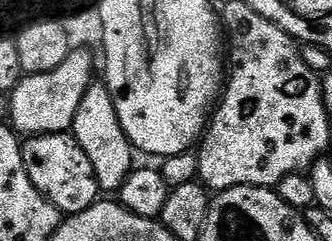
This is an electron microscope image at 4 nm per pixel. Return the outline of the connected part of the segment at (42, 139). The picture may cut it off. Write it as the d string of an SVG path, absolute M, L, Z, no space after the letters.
M72 133L35 134L26 137L21 143L23 168L27 168L27 176L35 188L62 215L75 216L87 208L91 208L99 200L95 168L91 168L91 160L87 160L87 152L79 148Z

